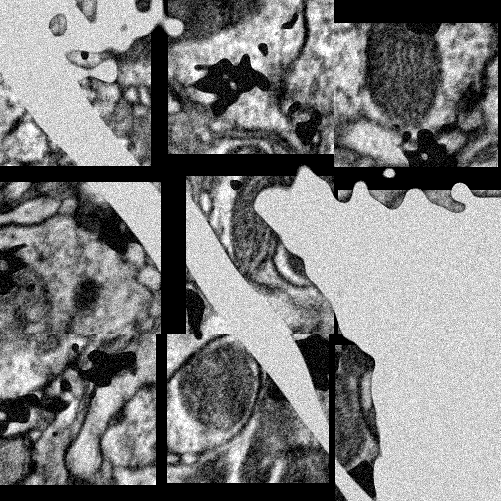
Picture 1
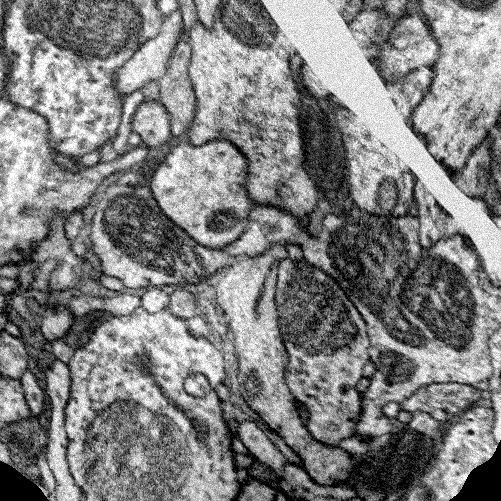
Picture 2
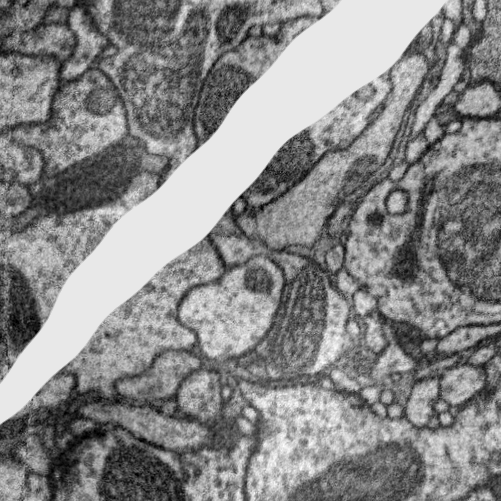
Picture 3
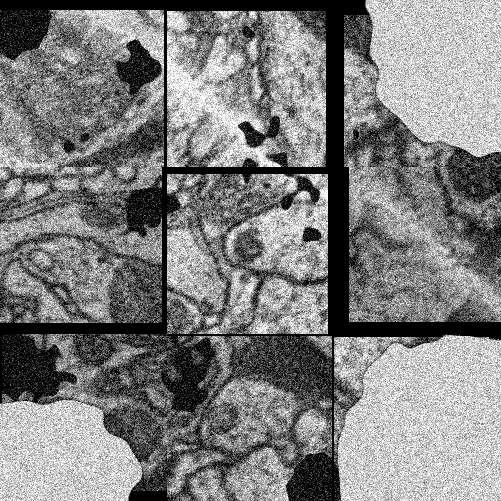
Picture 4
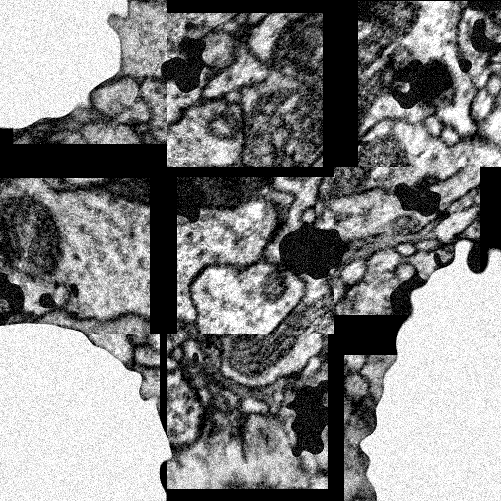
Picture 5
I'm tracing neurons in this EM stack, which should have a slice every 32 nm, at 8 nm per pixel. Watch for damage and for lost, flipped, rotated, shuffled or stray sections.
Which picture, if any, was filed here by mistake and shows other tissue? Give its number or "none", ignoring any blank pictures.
none

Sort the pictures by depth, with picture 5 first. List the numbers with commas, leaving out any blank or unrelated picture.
5, 2, 1, 3, 4

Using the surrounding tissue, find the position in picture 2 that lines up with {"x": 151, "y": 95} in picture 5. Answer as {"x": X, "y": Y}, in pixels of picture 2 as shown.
{"x": 413, "y": 78}

